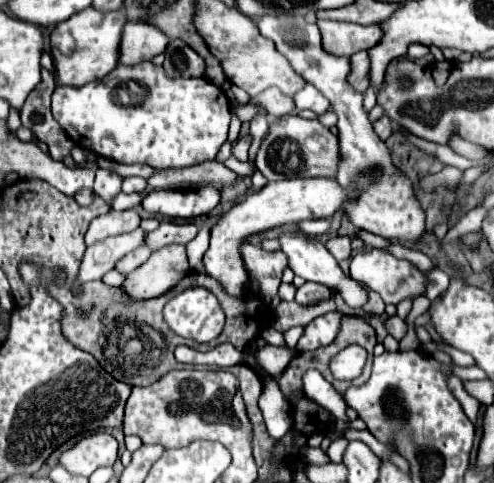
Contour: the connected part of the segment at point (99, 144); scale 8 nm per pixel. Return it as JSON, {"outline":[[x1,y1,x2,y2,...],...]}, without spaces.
{"outline":[[143,61,133,67,119,65,105,79,79,89,57,87,51,113,71,141,99,157,169,169,215,159,227,141,231,103,219,87,203,77,171,79,161,65]]}

